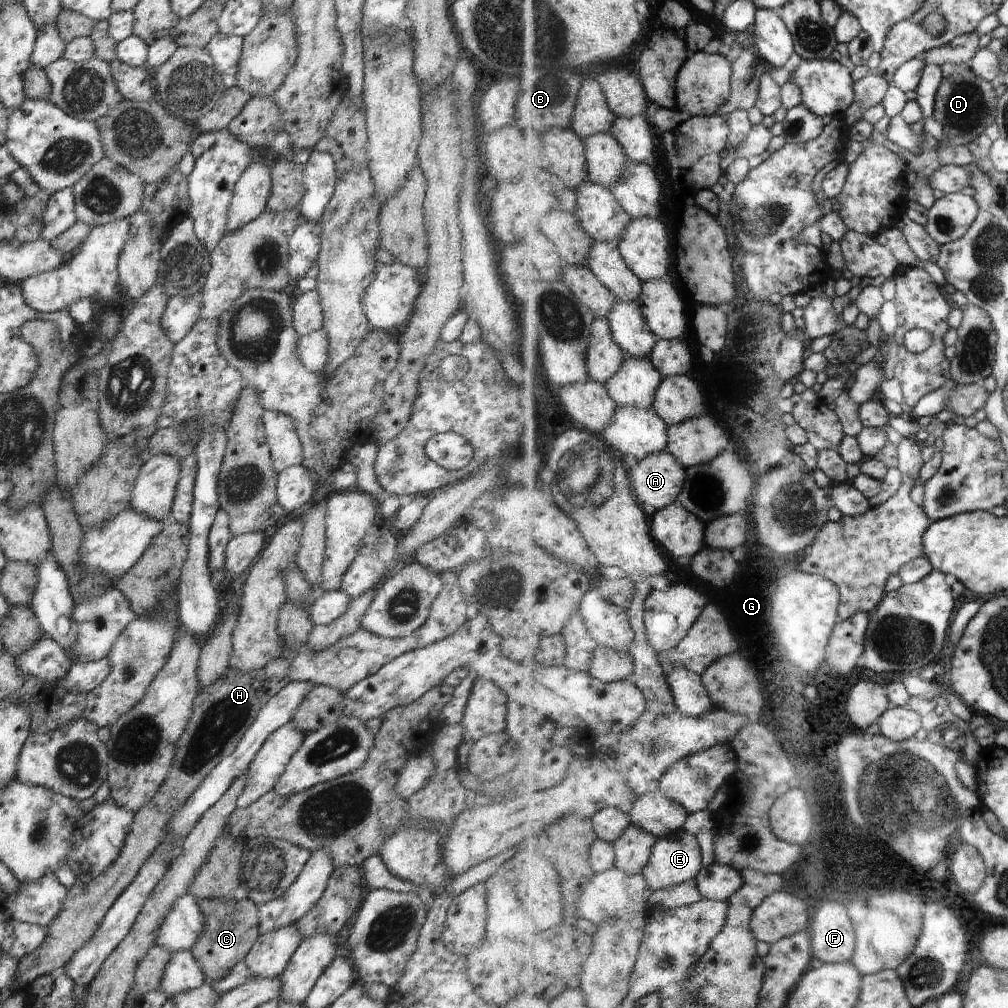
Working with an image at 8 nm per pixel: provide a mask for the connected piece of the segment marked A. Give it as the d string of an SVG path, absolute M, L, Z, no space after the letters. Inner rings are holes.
M654 452L631 471L631 483L637 498L651 505L651 510L662 510L681 498L687 481L687 468L672 452Z

